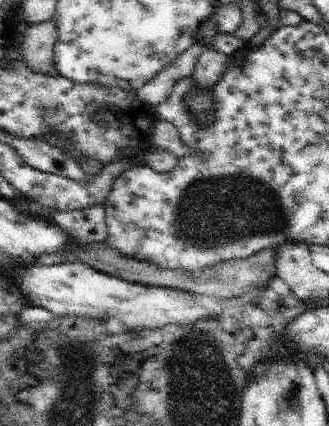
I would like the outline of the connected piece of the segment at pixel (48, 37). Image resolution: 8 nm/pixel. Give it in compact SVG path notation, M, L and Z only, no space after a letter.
M53 18L38 25L29 25L23 32L24 61L38 73L57 74L54 46L58 39L58 24Z

